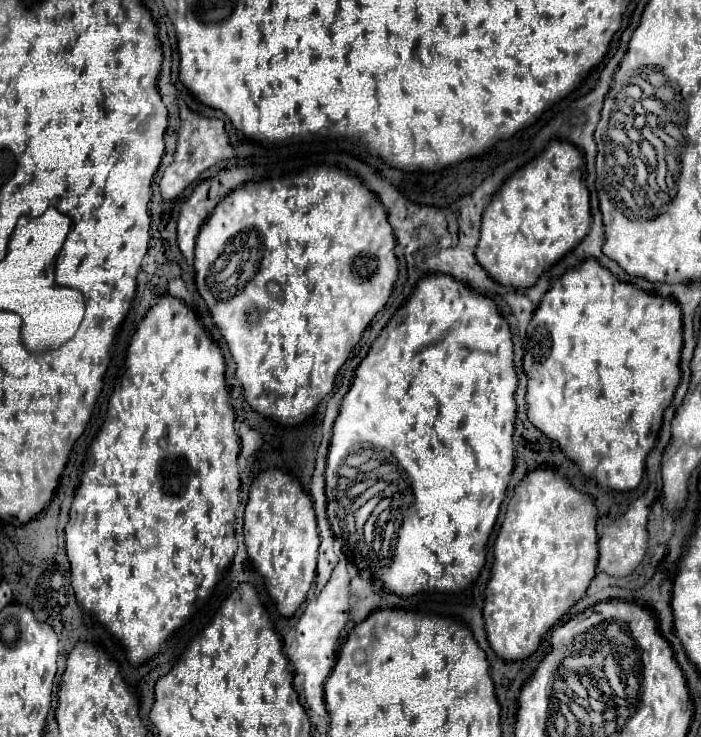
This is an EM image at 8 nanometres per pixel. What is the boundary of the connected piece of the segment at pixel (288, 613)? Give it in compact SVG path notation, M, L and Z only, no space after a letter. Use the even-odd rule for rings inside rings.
M267 469L261 473L249 491L249 503L245 507L245 547L249 553L251 563L255 565L257 573L263 577L265 589L269 597L273 599L277 611L281 617L293 617L299 605L305 601L305 595L315 579L315 567L317 567L317 549L319 549L319 531L315 521L311 497L303 491L297 479L291 475L279 471L279 469Z

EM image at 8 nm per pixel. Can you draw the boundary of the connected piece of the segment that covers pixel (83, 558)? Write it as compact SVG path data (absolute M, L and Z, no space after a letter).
M163 295L157 305L149 309L145 319L139 323L131 345L127 349L127 363L125 363L125 377L121 383L121 389L113 393L107 409L107 419L97 435L97 439L91 443L91 453L87 455L83 463L83 477L81 485L75 493L69 523L65 527L65 547L67 557L71 563L71 587L75 591L75 597L79 605L97 617L99 623L103 623L125 647L127 659L131 665L139 667L153 659L163 643L183 625L183 621L191 615L195 605L199 601L205 601L223 571L231 565L235 551L237 551L237 539L235 539L235 509L239 505L239 437L235 433L235 413L229 403L229 391L225 387L225 359L221 355L221 349L213 343L213 339L205 333L201 323L197 321L195 313L181 303L179 299L173 299L171 295Z

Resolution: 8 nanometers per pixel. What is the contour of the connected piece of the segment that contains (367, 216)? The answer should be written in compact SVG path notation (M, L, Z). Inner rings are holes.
M314 165L277 180L247 182L237 191L231 191L225 199L221 199L221 203L215 207L213 215L205 221L205 227L201 227L201 231L199 231L199 237L195 243L195 265L193 267L195 267L197 291L203 297L203 301L207 303L211 317L213 317L215 325L219 327L219 331L237 363L235 377L239 379L239 383L243 387L245 401L259 415L275 419L275 421L283 423L285 427L295 427L317 411L321 399L333 389L337 371L345 365L351 349L359 343L359 339L361 339L363 331L369 327L371 319L389 301L393 285L397 281L399 261L395 257L395 235L391 231L387 213L385 213L383 205L379 203L379 199L363 185L361 179L347 175L345 171L337 169L337 166ZM315 177L321 179L317 191L315 191L315 187L311 189L311 185L309 185L309 183L313 183Z

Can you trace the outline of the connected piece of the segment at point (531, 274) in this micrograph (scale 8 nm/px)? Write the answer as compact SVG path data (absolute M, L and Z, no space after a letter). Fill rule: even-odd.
M551 141L537 159L513 173L495 193L493 201L483 213L481 239L477 243L475 257L497 283L515 289L529 289L551 265L555 265L561 257L565 257L565 253L581 243L581 239L589 233L589 227L589 189L585 185L583 155L567 141Z

